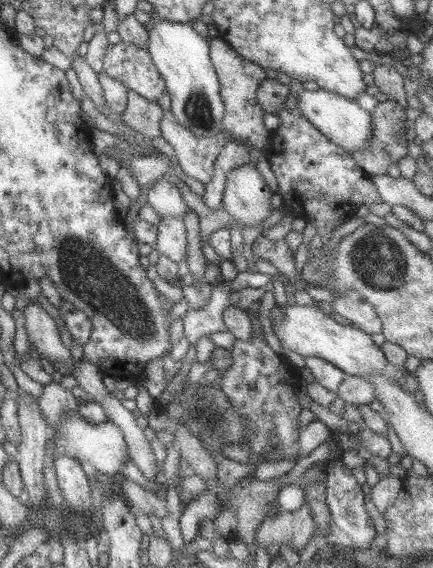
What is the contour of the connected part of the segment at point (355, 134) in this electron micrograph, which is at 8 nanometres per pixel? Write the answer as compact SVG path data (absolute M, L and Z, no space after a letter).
M323 89L299 91L295 96L297 112L333 145L340 146L344 151L361 151L368 142L371 118L354 100L330 93Z

